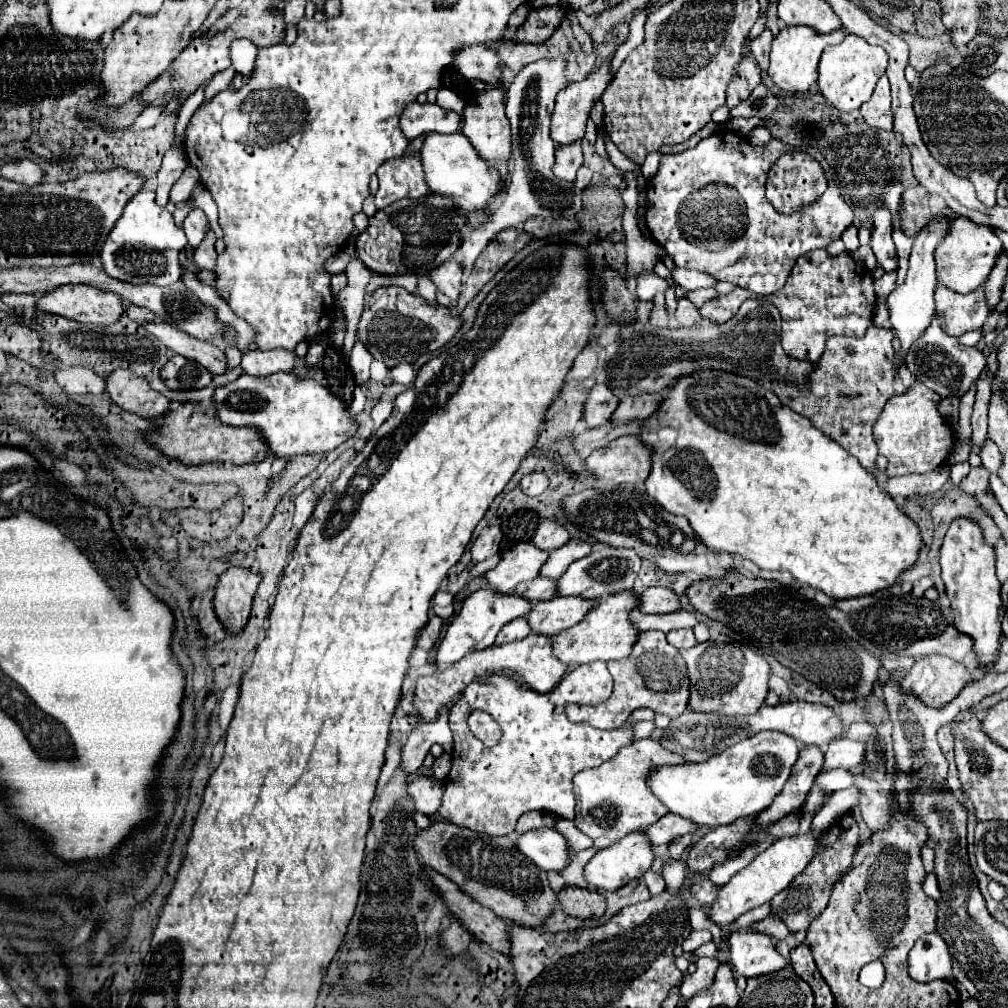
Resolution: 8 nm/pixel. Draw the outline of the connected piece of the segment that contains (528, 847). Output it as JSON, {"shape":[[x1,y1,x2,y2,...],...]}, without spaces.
{"shape":[[533,829,515,841,519,851,545,871,563,871,571,863,567,839,557,829]]}

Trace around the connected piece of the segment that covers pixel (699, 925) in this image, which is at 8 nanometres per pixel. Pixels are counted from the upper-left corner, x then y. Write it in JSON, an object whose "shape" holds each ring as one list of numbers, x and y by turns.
{"shape":[[689,908,688,920,693,930,707,929,712,933,713,943,717,947,723,947,721,945,721,929,715,925,706,915,706,913,698,908]]}

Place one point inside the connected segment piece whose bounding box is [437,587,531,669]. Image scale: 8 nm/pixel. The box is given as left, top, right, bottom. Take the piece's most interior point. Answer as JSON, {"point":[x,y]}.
{"point":[484,613]}

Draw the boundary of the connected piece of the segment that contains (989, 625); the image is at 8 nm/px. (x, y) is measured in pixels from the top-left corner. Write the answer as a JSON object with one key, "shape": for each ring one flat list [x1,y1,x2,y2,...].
{"shape":[[955,519,945,535,945,541,943,541,943,547,941,547,941,569,943,569,943,583,945,583,945,591,947,591,947,597,951,599,951,609,953,609,953,623,955,623,955,629,959,633,965,633,967,637,973,639,973,653,975,653,975,667,977,669,987,669,989,665,993,665,997,661,997,655,999,655,999,649,1001,649,1001,621,1003,621,1003,603,1001,603,1001,597,999,597,999,589,1001,589,1001,583,995,575,995,549,989,547,985,541,983,541,983,533,981,533,981,527,975,523,975,521,969,521,969,519]]}

